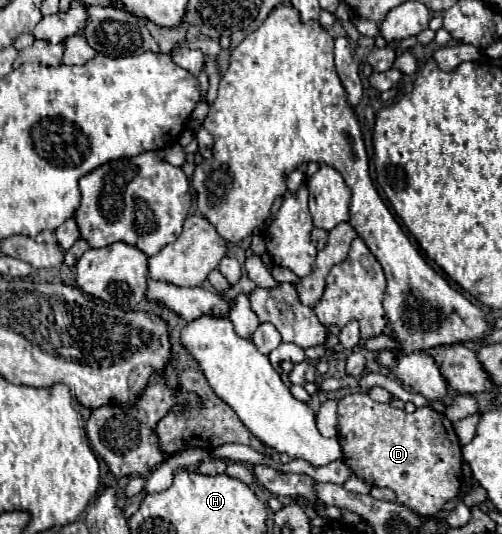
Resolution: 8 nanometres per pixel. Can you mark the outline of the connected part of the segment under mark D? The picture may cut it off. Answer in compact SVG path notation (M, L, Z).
M348 394L338 404L338 440L344 452L344 462L348 468L360 476L364 482L374 482L376 486L384 486L396 492L398 502L404 502L412 510L424 516L434 516L440 512L448 498L458 494L462 486L462 452L460 440L454 436L452 422L430 406L416 408L412 414L390 404L374 402L368 394Z

